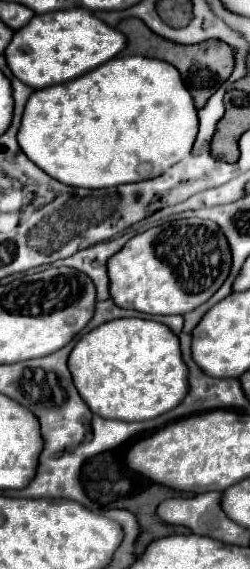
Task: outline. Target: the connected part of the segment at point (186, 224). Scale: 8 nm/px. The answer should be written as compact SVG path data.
M177 219L135 235L107 261L111 299L117 307L149 315L185 315L225 283L231 271L231 247L221 227L207 219Z

